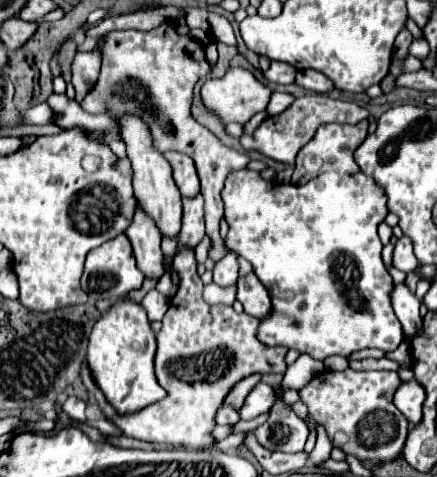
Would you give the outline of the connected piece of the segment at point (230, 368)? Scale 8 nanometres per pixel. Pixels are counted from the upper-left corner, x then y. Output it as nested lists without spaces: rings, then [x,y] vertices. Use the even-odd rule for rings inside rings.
[[[191,249],[179,253],[173,261],[173,267],[179,271],[181,283],[177,295],[171,299],[169,311],[163,317],[163,327],[157,333],[155,359],[155,377],[157,383],[167,391],[167,397],[141,411],[119,415],[97,387],[87,363],[81,367],[81,379],[99,401],[103,413],[127,437],[199,449],[213,443],[209,431],[215,427],[215,413],[221,407],[225,393],[229,393],[237,381],[251,373],[285,373],[287,349],[265,347],[257,341],[255,333],[259,319],[247,313],[235,313],[231,305],[207,305],[203,301],[203,283],[197,275],[195,253]]]

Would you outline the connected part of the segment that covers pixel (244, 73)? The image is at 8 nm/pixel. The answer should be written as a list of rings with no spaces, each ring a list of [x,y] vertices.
[[[229,67],[229,71],[225,73],[223,79],[209,79],[201,89],[201,97],[203,97],[205,105],[215,115],[219,115],[225,123],[231,123],[231,121],[247,123],[255,113],[261,113],[267,109],[271,93],[273,91],[267,85],[257,81],[255,75],[243,67]]]

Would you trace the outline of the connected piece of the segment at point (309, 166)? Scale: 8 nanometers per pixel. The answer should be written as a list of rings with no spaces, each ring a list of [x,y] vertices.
[[[359,121],[355,125],[337,125],[337,123],[329,123],[323,125],[317,135],[313,137],[313,141],[309,141],[309,145],[305,145],[299,155],[297,155],[297,163],[295,163],[295,173],[293,173],[293,183],[307,183],[313,177],[337,169],[337,171],[347,171],[347,173],[359,173],[359,165],[355,163],[355,149],[365,141],[367,137],[367,121]]]

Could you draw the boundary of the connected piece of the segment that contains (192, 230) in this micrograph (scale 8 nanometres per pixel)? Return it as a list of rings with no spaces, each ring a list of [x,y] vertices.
[[[197,195],[195,199],[183,197],[183,227],[179,231],[177,254],[183,248],[195,248],[206,234],[203,223],[203,197]]]

